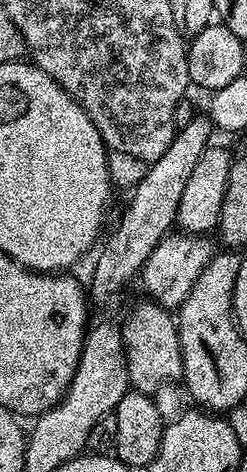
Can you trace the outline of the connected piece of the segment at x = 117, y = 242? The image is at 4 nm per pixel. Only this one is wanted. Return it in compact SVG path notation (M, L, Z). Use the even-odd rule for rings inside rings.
M193 115L190 123L179 126L176 137L166 147L166 151L160 158L151 162L148 174L131 190L132 202L128 210L120 217L112 238L104 245L104 250L96 257L96 270L92 273L92 289L90 285L90 297L93 302L104 305L111 297L120 293L120 288L128 280L135 278L141 272L150 259L154 247L169 233L173 232L176 225L176 212L178 203L182 203L182 195L186 191L186 183L198 167L198 159L202 159L205 149L209 148L208 141L214 134L214 126L211 117L207 115Z

